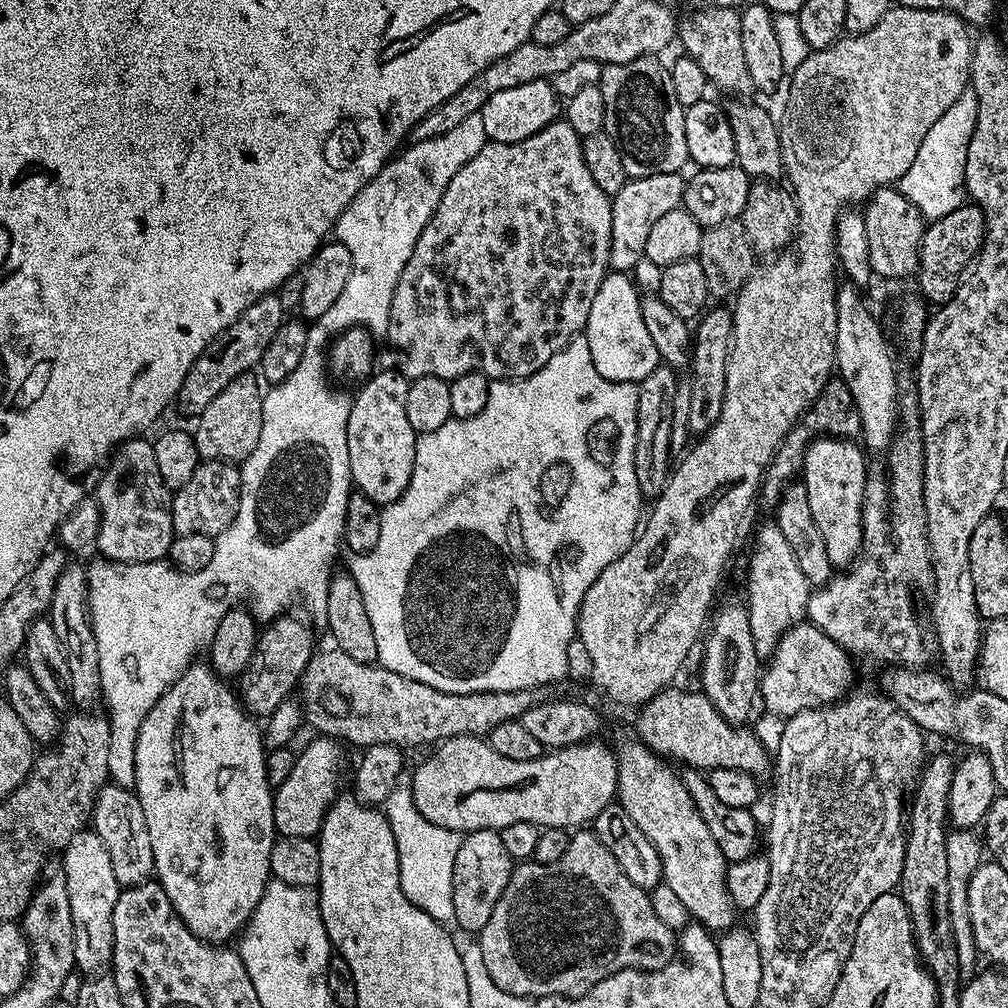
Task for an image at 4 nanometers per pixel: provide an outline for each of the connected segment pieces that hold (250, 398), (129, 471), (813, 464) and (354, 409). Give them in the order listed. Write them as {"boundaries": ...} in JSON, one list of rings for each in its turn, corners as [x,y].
{"boundaries":[[[[255,371],[243,372],[195,421],[196,449],[201,461],[227,460],[242,462],[258,446],[258,434],[262,434],[262,384]]],[[[133,438],[119,445],[110,463],[103,469],[105,472],[100,485],[94,488],[94,499],[100,506],[101,514],[95,547],[100,548],[99,555],[106,560],[120,560],[124,564],[154,564],[163,561],[172,551],[172,496],[170,489],[162,482],[162,474],[158,474],[158,461],[154,458],[152,449],[153,441],[144,439]]],[[[821,438],[814,441],[804,455],[802,483],[810,498],[810,514],[814,514],[818,530],[822,530],[826,554],[830,554],[830,562],[836,570],[847,569],[859,557],[864,543],[863,454],[861,445],[851,439]]],[[[399,370],[369,375],[364,389],[351,401],[346,443],[349,447],[351,483],[376,504],[387,506],[398,499],[410,482],[418,433],[406,418],[409,379]]]]}

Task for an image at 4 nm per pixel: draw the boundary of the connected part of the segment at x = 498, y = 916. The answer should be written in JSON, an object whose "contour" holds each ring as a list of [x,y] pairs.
{"contour":[[[592,830],[573,831],[566,854],[558,862],[513,867],[510,882],[502,890],[494,914],[490,914],[490,922],[478,933],[478,946],[492,981],[502,990],[525,998],[578,997],[622,970],[665,968],[678,956],[677,933],[658,918],[651,895],[626,878],[618,858],[610,854]]]}

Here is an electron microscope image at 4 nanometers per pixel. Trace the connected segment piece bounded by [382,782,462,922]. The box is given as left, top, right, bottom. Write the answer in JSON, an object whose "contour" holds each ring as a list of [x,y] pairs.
{"contour":[[[408,782],[397,783],[382,805],[394,830],[394,842],[398,846],[398,866],[400,867],[400,885],[410,902],[426,914],[441,922],[455,921],[454,914],[454,858],[462,839],[461,833],[438,826],[430,822],[418,810],[412,797],[412,786]]]}

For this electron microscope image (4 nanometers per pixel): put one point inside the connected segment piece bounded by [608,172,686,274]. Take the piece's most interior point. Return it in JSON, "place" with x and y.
{"place":[643,199]}

